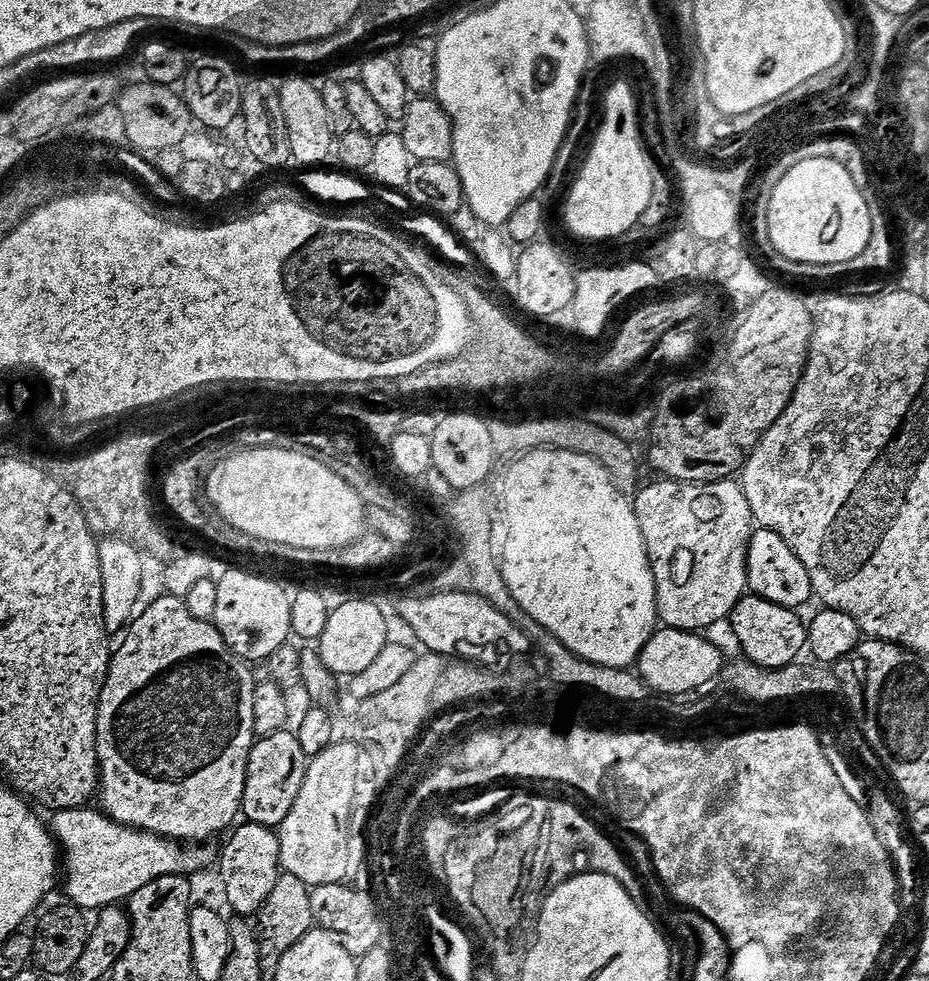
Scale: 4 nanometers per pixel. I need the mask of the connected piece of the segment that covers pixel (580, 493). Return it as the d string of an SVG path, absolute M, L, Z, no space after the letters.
M541 448L539 451L523 453L508 465L510 466L504 472L504 481L500 484L500 508L504 511L504 524L508 527L508 533L504 536L504 556L502 552L499 565L500 573L506 578L506 586L510 586L510 594L514 594L518 606L523 612L530 614L534 622L541 624L551 636L558 638L570 651L581 656L583 660L589 660L598 666L631 669L637 663L645 644L650 642L653 633L658 628L654 574L648 561L633 501L614 488L612 473L608 472L594 458L587 457L586 454Z

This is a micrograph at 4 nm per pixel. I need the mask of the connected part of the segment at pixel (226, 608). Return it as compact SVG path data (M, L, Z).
M236 566L229 567L217 584L217 606L213 614L216 629L219 630L226 646L245 662L267 661L292 636L290 610L292 596L280 584L243 572Z

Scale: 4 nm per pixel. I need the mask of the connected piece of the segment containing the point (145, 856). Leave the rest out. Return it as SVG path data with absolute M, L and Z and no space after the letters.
M85 806L62 809L50 820L50 831L62 853L62 884L68 887L67 899L77 908L101 910L123 905L132 895L163 875L191 877L196 872L211 869L217 863L218 852L212 846L167 840L136 828L127 828L111 820L103 811Z

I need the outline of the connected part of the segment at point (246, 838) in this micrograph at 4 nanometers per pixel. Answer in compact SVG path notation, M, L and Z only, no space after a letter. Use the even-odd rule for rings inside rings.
M247 822L241 823L228 838L228 845L225 846L224 852L222 848L222 855L218 860L218 871L225 878L235 915L240 918L252 918L259 913L266 898L270 898L270 890L274 890L274 882L278 882L282 874L280 838L271 828Z

